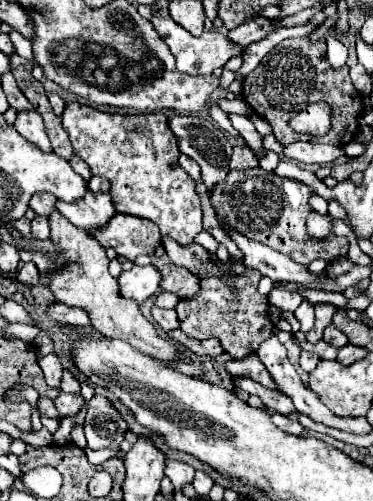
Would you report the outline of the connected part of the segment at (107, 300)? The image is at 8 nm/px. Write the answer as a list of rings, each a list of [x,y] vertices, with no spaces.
[[[58,211],[50,215],[50,227],[52,227],[52,241],[58,245],[58,257],[64,259],[64,267],[50,275],[48,287],[54,293],[54,297],[70,307],[80,307],[88,311],[92,319],[92,327],[96,327],[104,337],[124,339],[132,343],[138,351],[144,351],[146,355],[152,355],[158,361],[166,363],[178,363],[180,351],[176,345],[172,345],[168,339],[160,337],[156,327],[144,319],[144,315],[138,309],[138,303],[132,303],[130,299],[120,299],[120,293],[116,291],[118,283],[108,273],[108,257],[104,247],[96,243],[94,239],[88,239],[86,231],[80,231],[78,227],[72,227],[68,219],[64,219]]]

